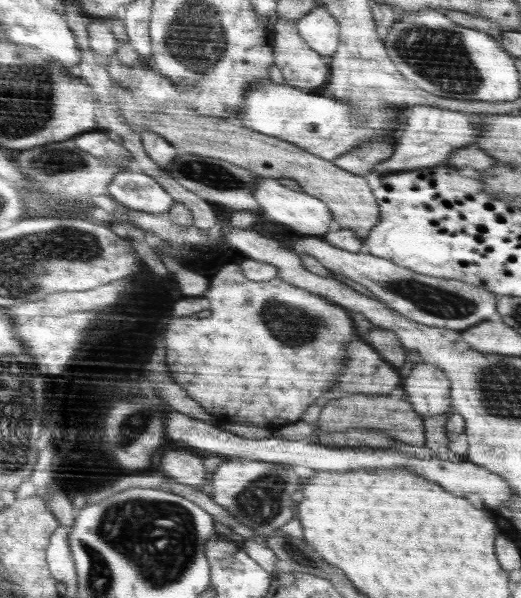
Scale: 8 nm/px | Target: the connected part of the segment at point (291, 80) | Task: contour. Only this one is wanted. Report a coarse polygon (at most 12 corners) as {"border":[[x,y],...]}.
{"border":[[277,18],[276,68],[285,84],[310,91],[332,71],[301,37]]}

